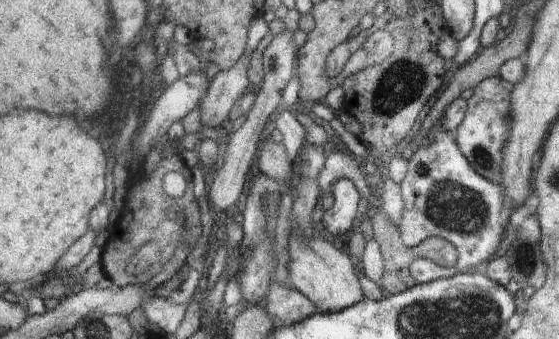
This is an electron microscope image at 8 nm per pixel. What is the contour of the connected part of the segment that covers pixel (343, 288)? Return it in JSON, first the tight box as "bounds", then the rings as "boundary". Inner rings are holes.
{"bounds":[285,201,362,312],"boundary":[[[320,201],[311,213],[313,234],[309,238],[302,238],[297,217],[290,212],[287,244],[288,261],[285,267],[288,271],[287,279],[292,288],[301,291],[322,312],[337,312],[345,310],[361,301],[362,289],[354,267],[350,267],[350,257],[346,251],[336,249],[336,245],[324,231],[324,210]]]}

